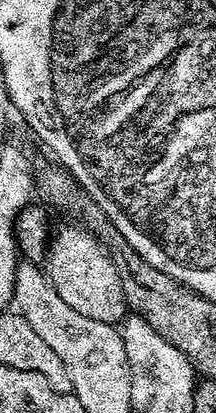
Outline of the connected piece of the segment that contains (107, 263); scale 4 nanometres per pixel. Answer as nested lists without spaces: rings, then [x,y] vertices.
[[[83,225],[71,226],[62,228],[57,233],[56,240],[51,240],[50,246],[52,245],[52,248],[49,251],[47,248],[46,251],[46,259],[48,255],[46,274],[52,281],[52,288],[66,301],[66,305],[70,305],[70,309],[82,313],[82,317],[90,317],[90,321],[119,324],[125,318],[128,306],[122,293],[122,281],[118,277],[118,269],[114,269],[112,254],[97,241],[87,227]]]

